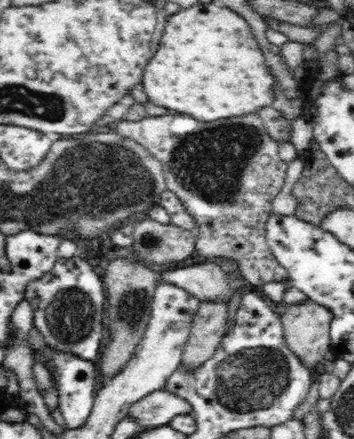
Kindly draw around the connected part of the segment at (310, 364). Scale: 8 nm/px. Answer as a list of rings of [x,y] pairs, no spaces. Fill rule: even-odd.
[[[307,298],[303,303],[291,304],[280,317],[283,326],[283,337],[288,349],[313,373],[320,371],[324,356],[331,351],[330,321],[333,315],[327,308]]]

